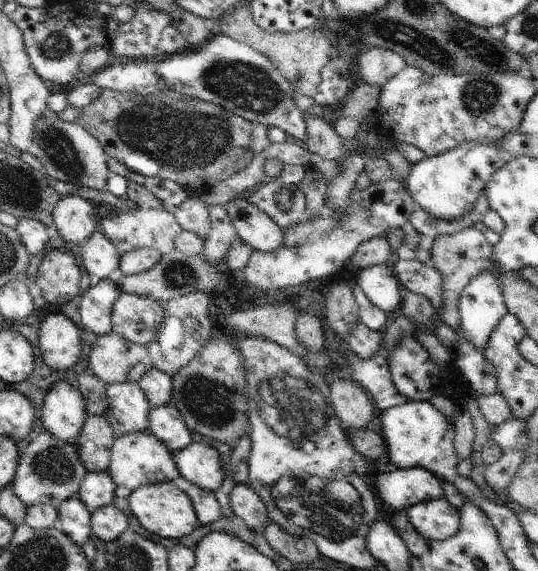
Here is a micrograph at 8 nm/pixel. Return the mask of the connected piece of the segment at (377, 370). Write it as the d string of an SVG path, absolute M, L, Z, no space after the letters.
M349 349L344 354L353 368L352 379L359 382L369 392L378 412L411 401L409 396L405 396L403 392L395 388L385 355L381 353L369 360L361 360Z

